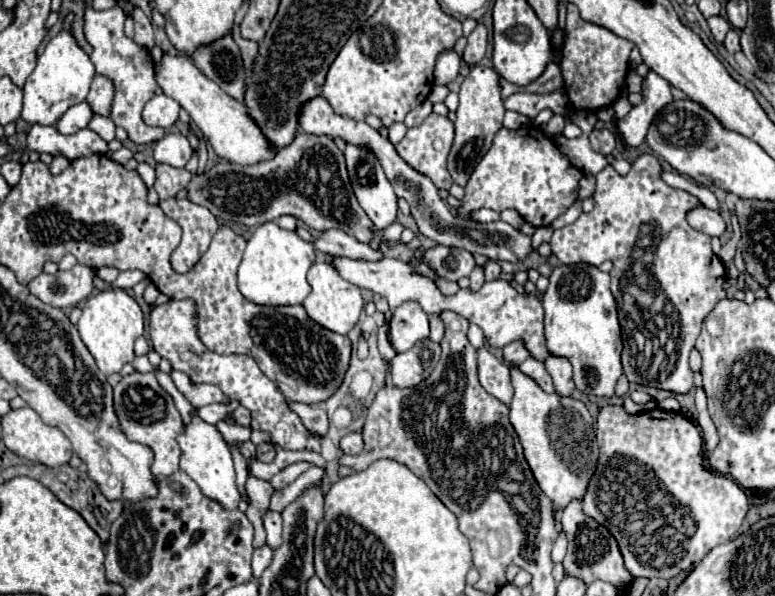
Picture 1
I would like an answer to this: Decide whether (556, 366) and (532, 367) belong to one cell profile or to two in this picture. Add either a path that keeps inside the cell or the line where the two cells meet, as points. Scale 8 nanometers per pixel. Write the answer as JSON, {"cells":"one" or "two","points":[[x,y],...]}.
{"cells":"two","points":[[544,362],[544,365],[546,366],[546,371],[552,376],[554,387],[556,388],[555,394]]}

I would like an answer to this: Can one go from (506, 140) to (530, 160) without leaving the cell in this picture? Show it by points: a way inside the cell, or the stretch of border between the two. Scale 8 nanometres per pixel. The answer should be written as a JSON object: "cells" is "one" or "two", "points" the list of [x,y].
{"cells":"one","points":[[514,156]]}

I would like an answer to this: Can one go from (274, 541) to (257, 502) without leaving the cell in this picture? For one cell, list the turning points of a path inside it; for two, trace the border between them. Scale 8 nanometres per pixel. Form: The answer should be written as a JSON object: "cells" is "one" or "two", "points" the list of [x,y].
{"cells":"two","points":[[266,544],[266,532],[264,529],[263,518],[269,510]]}

